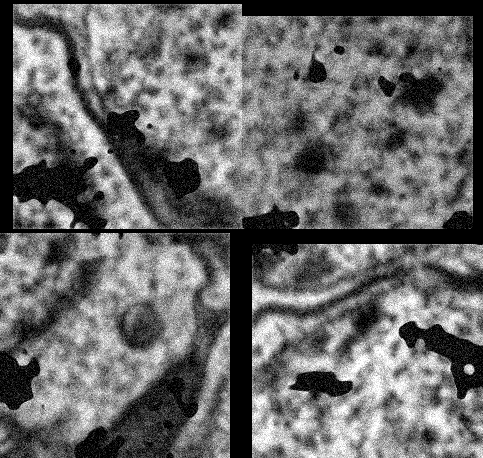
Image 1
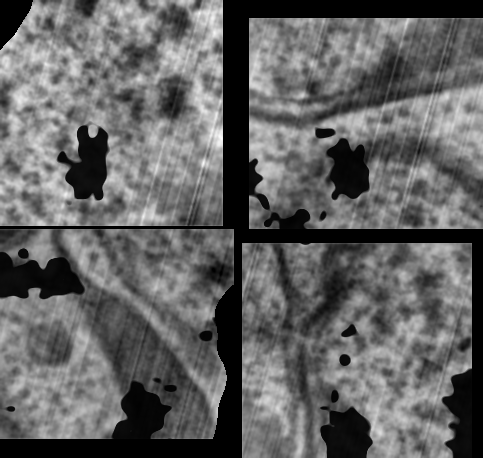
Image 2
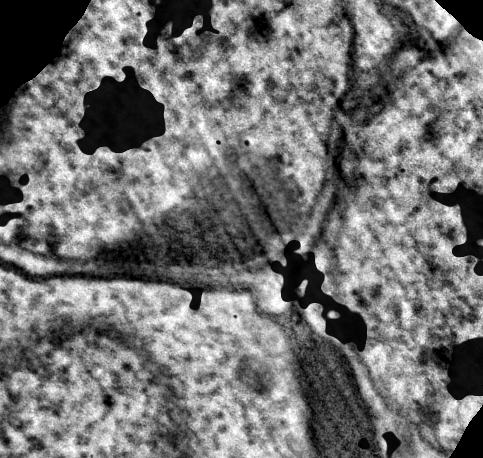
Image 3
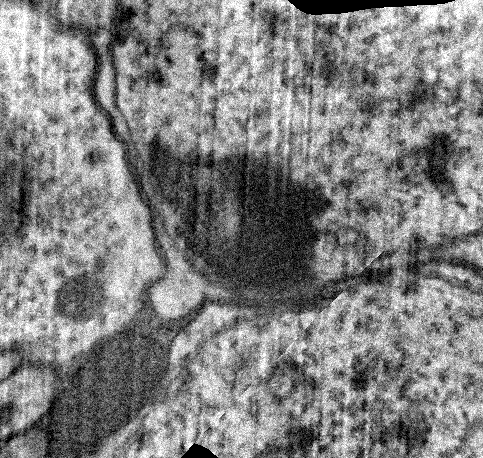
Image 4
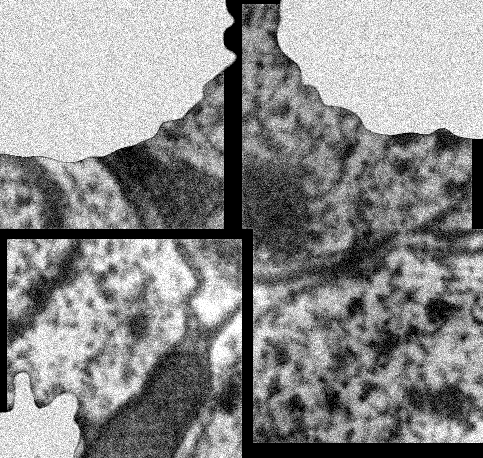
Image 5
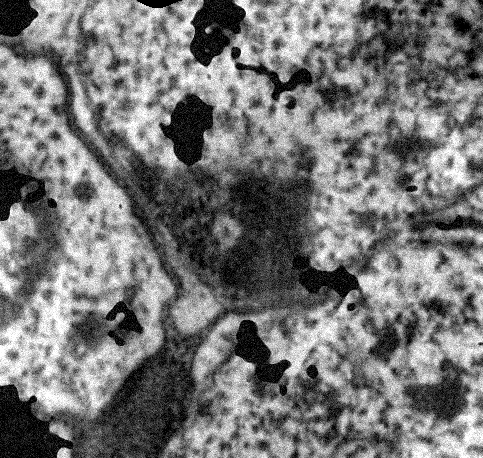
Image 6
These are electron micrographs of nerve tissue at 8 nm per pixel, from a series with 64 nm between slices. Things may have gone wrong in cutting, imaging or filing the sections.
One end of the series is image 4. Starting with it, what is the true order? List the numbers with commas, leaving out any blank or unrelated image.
4, 6, 5, 3, 2, 1

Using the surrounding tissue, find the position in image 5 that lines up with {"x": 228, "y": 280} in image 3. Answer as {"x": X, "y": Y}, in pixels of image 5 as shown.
{"x": 198, "y": 258}

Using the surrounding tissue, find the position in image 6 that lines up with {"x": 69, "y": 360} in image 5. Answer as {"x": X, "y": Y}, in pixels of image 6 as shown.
{"x": 52, "y": 368}

